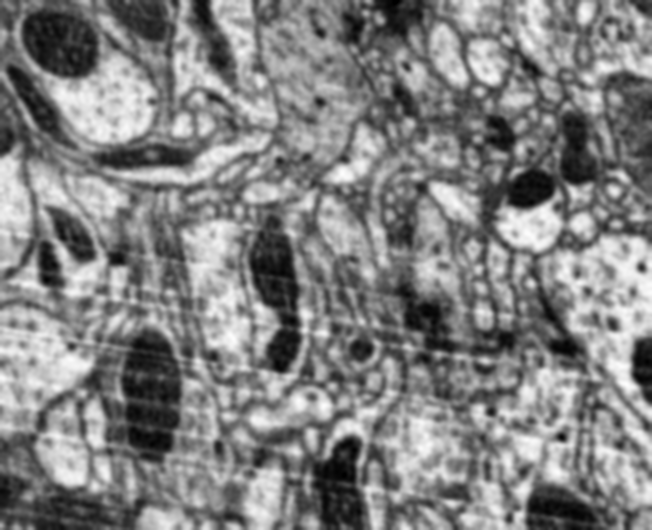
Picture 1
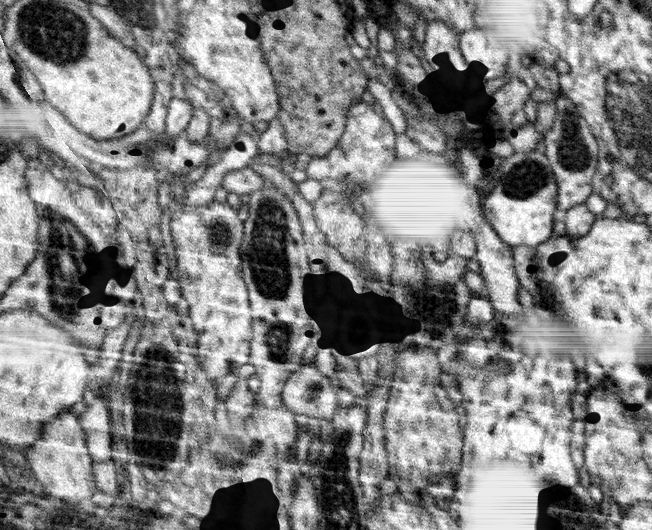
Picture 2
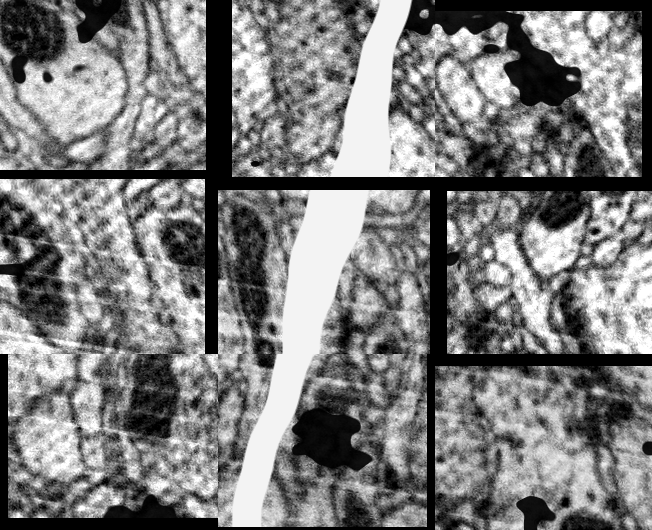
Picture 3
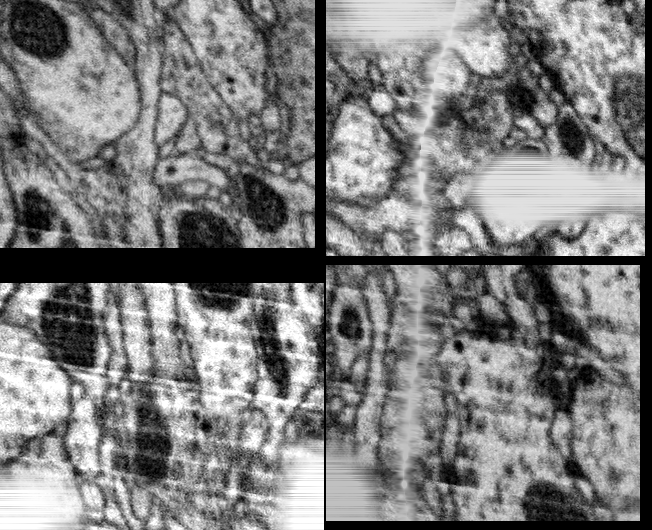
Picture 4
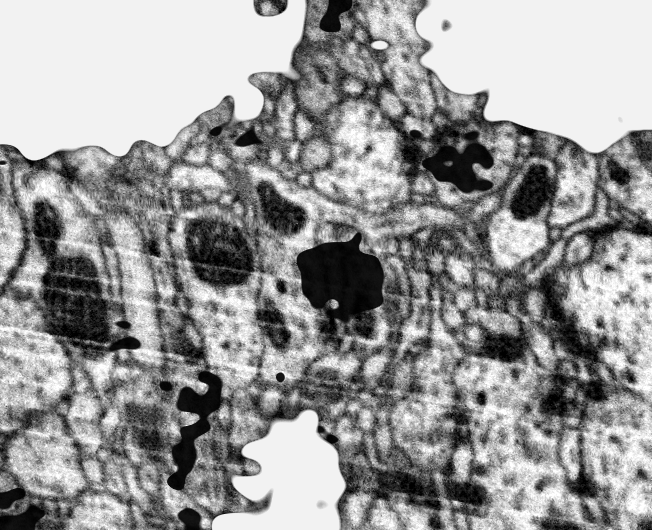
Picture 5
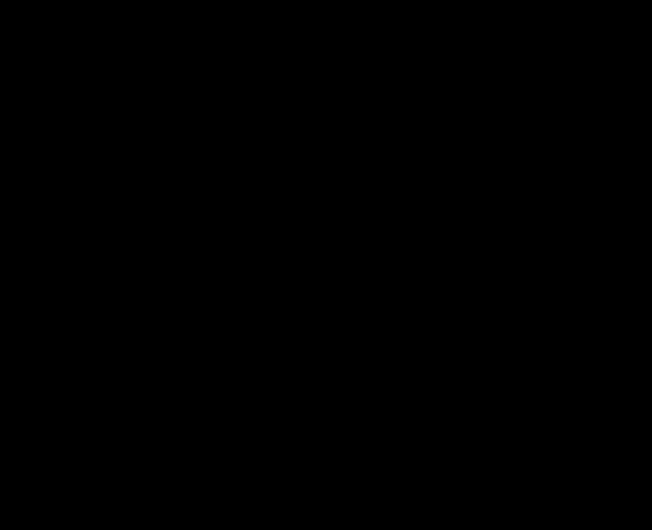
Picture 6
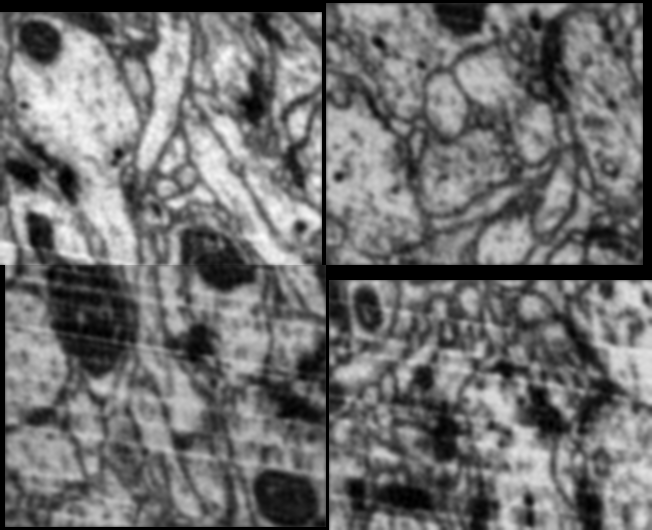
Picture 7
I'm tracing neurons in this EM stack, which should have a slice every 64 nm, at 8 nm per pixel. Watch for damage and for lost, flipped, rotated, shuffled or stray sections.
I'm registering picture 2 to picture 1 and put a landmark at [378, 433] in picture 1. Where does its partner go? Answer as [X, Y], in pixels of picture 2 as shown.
[374, 423]

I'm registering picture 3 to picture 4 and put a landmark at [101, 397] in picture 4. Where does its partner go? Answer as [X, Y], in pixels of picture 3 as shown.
[105, 357]

